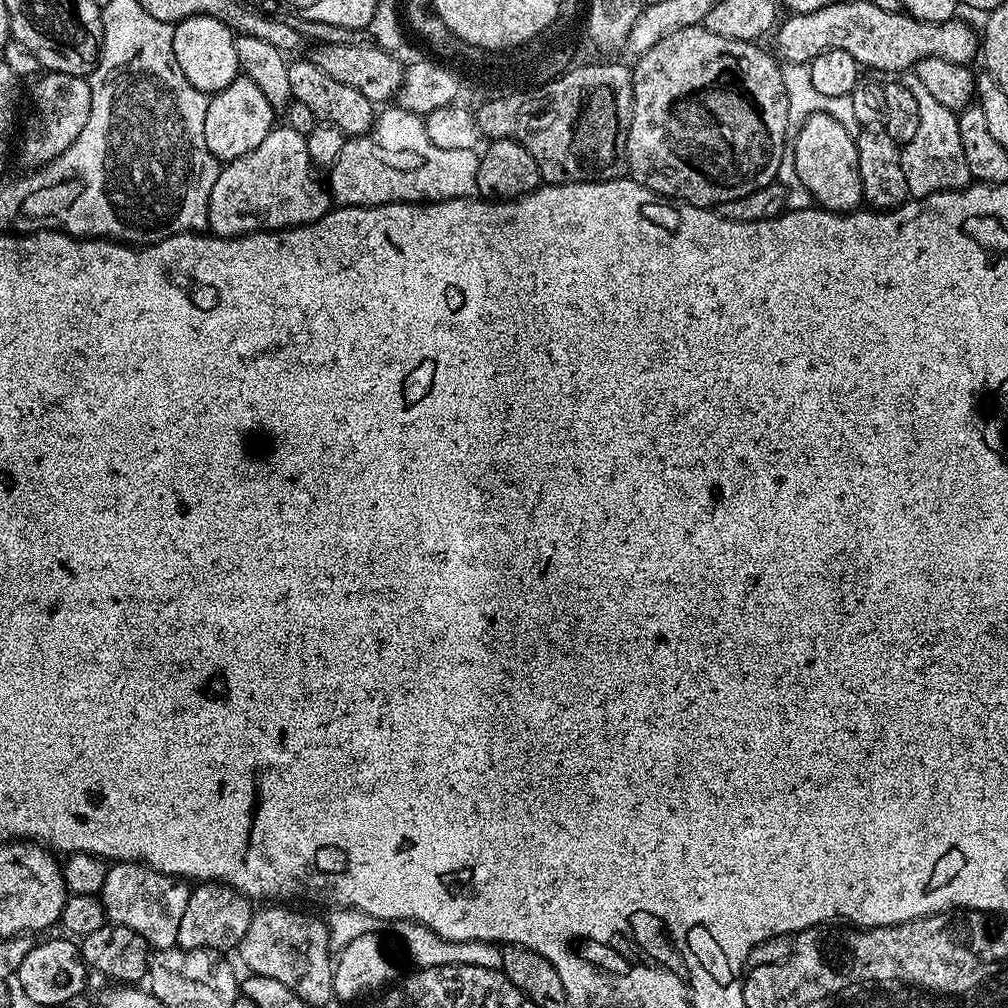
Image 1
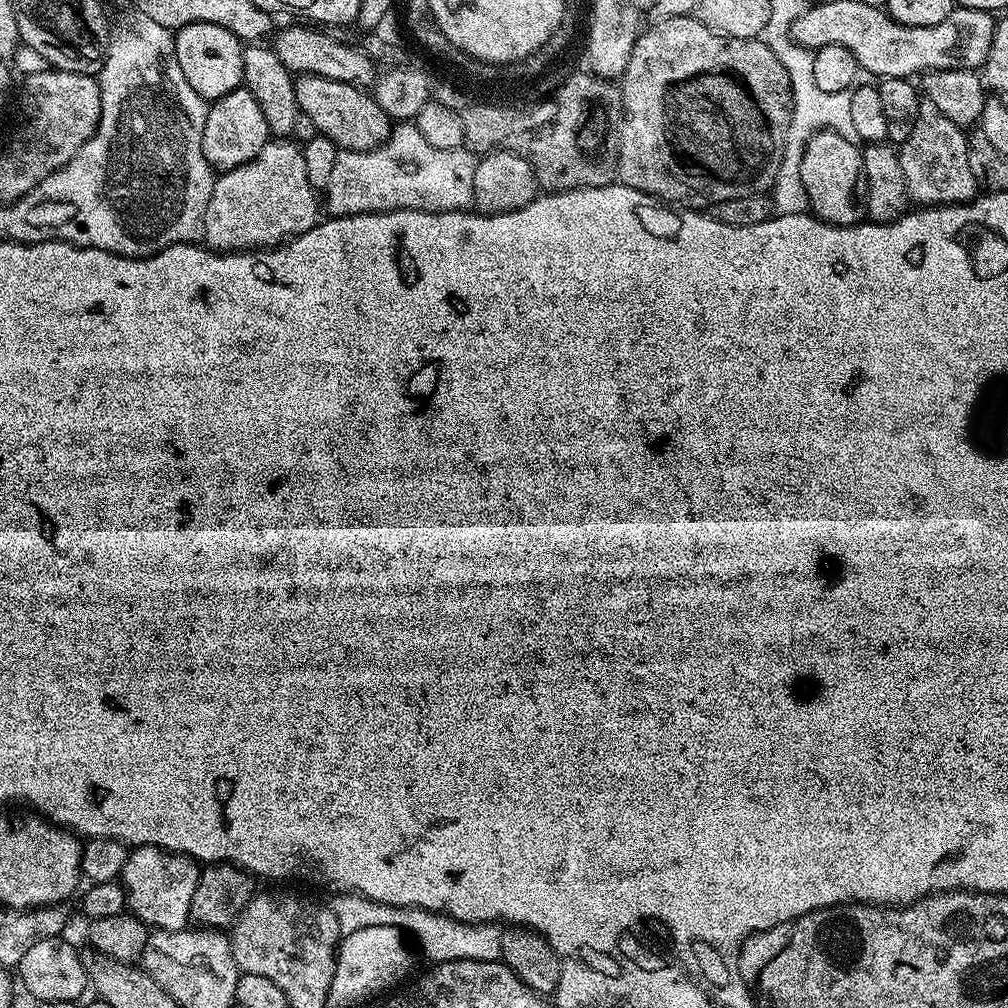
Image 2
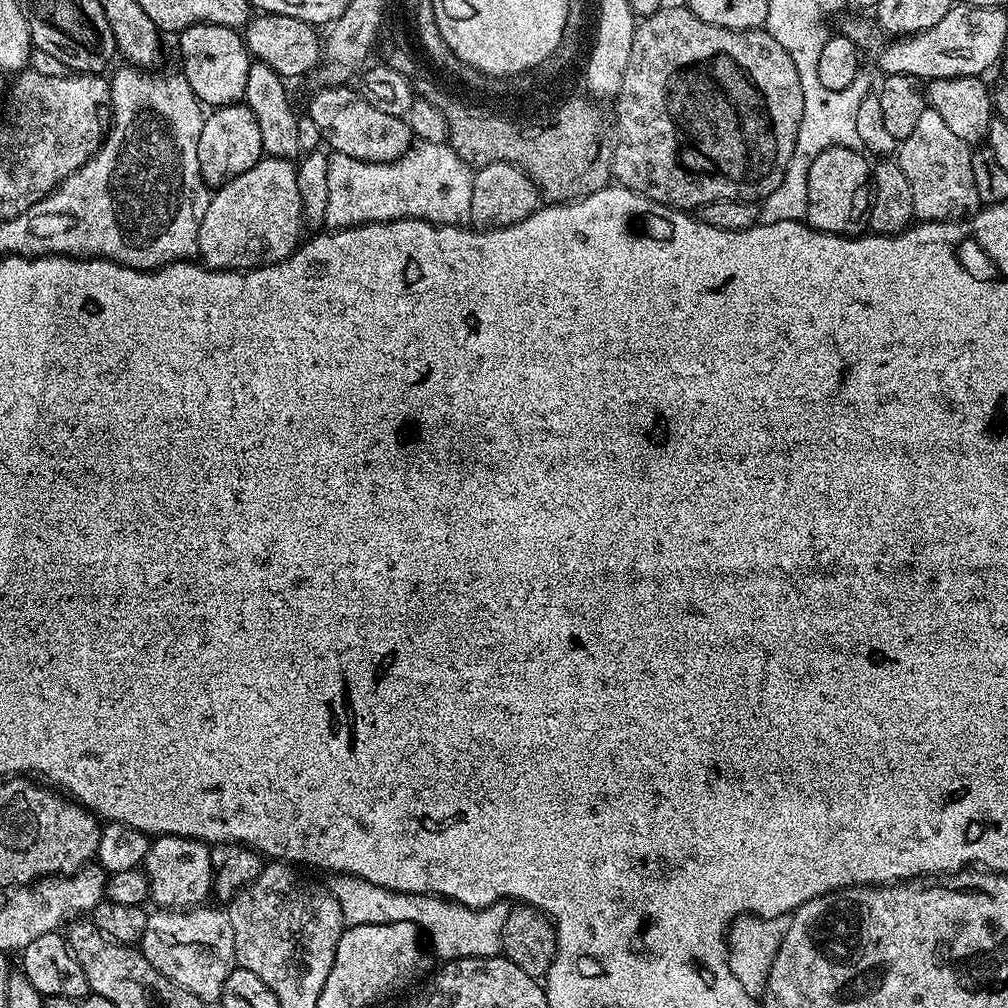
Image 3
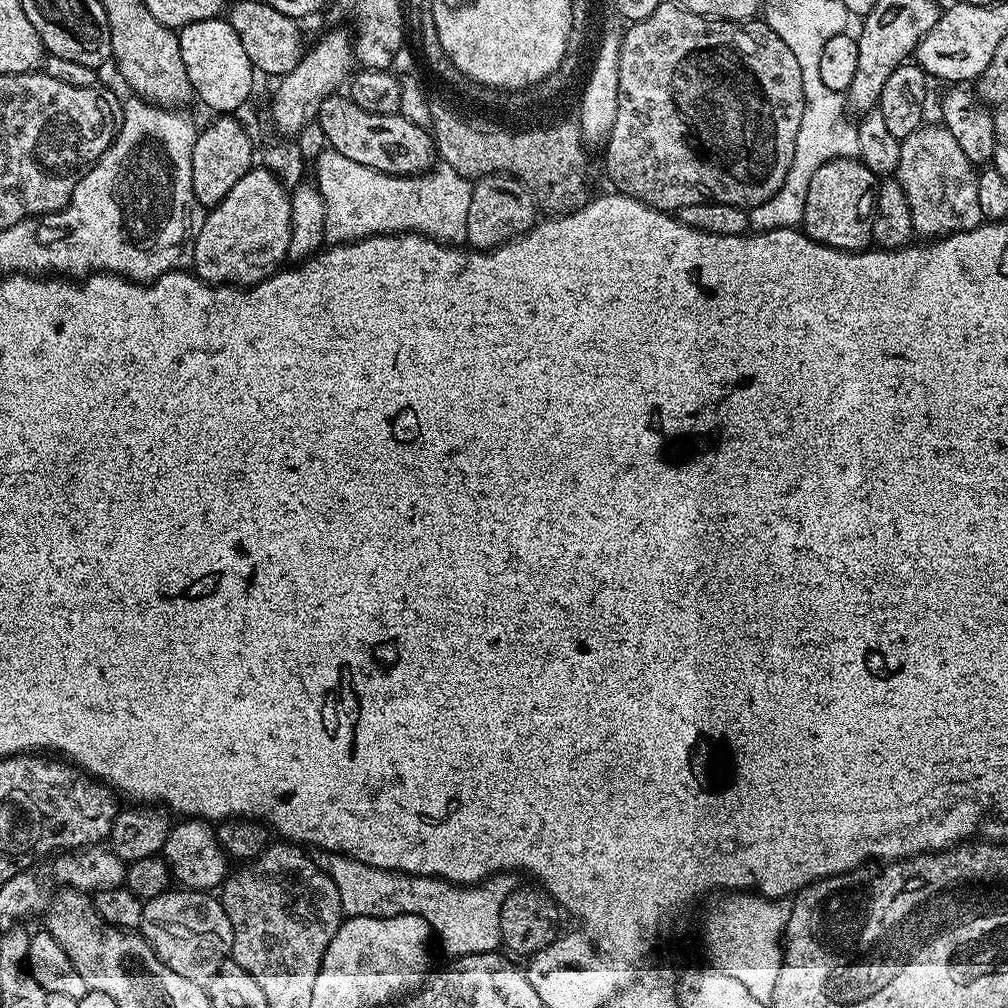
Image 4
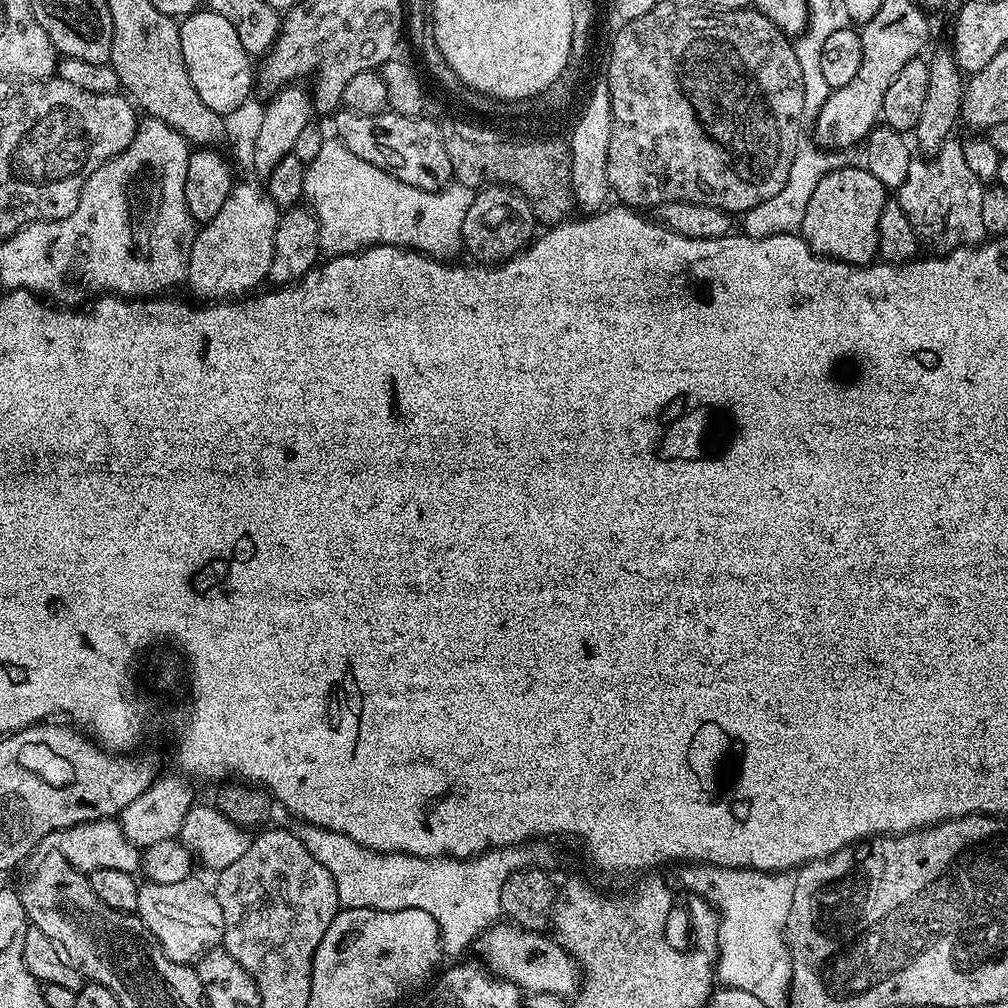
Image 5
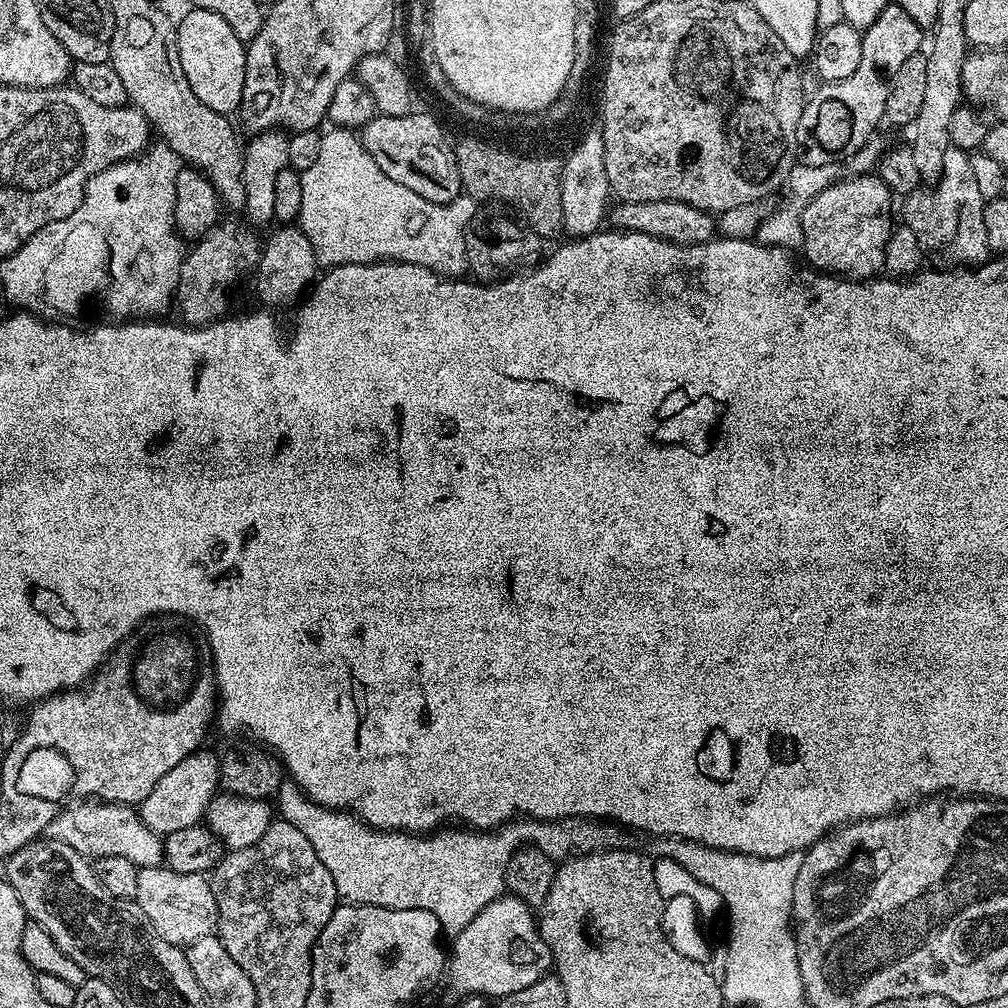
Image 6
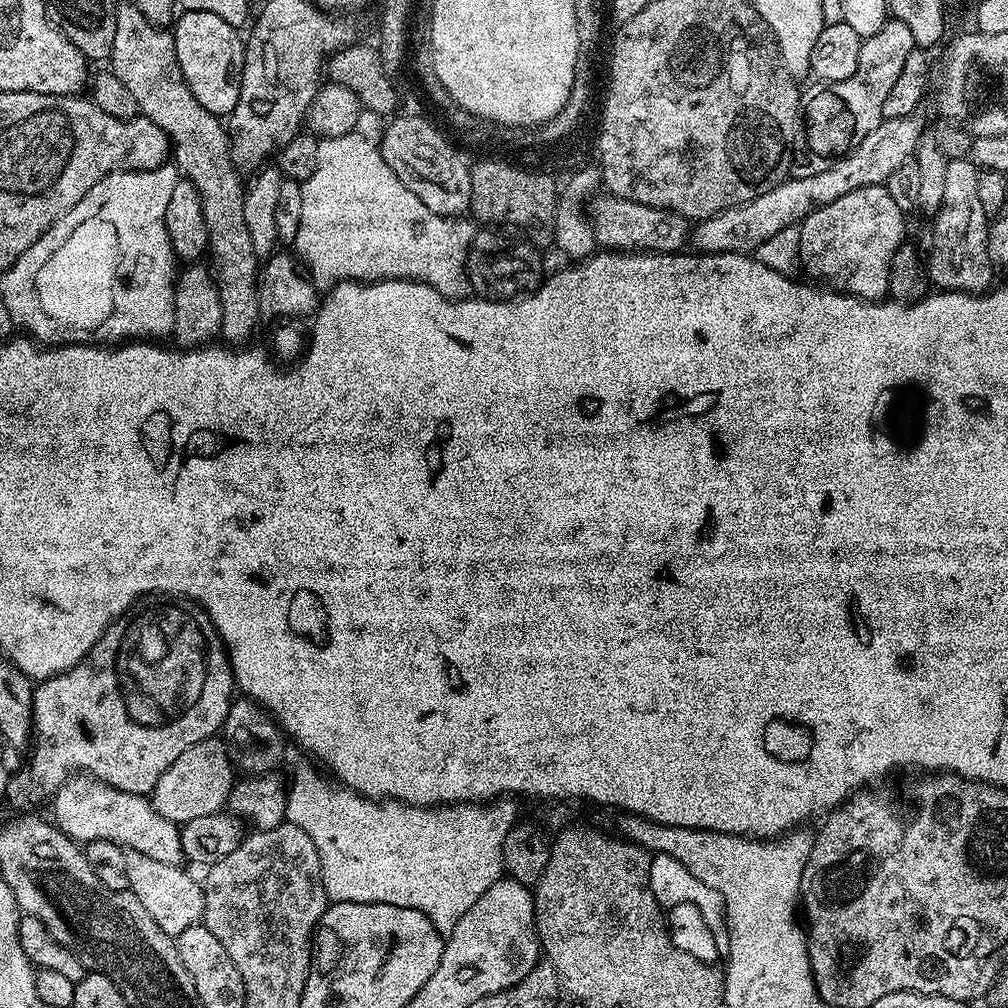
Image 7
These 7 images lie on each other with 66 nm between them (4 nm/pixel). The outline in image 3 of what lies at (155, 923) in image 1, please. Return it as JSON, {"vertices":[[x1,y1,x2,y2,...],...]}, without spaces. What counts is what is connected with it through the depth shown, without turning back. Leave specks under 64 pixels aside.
{"vertices":[[157,836,151,841,144,855,144,862,142,865,142,871,148,878,148,895,150,897,151,903,156,903,155,907,160,910,187,910,194,908,205,903,204,899,209,899,210,893,212,891,212,848,205,844,202,840,191,840,185,836]]}

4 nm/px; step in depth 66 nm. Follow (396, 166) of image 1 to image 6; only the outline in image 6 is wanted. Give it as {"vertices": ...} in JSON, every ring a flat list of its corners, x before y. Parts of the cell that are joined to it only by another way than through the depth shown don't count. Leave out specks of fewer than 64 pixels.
{"vertices":[[335,126,329,129,320,137,322,151,314,161,314,166,300,173,302,210,298,227,306,234,306,238,310,238,317,261,324,266,395,262,429,268,445,278,463,277,468,272,464,232,477,215,478,202,463,194,448,204,426,202,426,198,414,194,414,190,406,190,406,186,398,186,394,178,382,174,382,166,374,162,355,131]]}

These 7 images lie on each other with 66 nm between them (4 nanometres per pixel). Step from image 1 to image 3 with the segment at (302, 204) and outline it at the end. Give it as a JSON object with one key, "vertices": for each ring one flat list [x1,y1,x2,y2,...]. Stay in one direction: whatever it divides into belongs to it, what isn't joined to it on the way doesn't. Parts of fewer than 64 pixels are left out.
{"vertices":[[262,158,254,166,250,166,250,170,238,174,230,182,226,182,223,186,212,192,212,200,206,206,206,218,202,218,202,226,198,230,198,256,204,267,215,268,217,270,247,270,258,268,265,264,277,264,278,262,287,260,289,254,300,247,302,237,305,235,303,232,306,232,306,225,304,222,304,211,302,210,302,194,298,194,296,164,290,160]]}

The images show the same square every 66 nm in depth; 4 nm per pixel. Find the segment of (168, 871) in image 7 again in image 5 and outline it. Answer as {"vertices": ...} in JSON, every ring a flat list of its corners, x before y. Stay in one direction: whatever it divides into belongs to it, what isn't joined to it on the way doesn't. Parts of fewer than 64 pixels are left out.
{"vertices":[[196,878,166,884,141,883,136,912,140,917,140,921,150,930,152,937,162,946,164,954,169,956,175,964,195,965,204,953,224,943,222,906,218,906,215,891,209,885,207,888,206,885,199,884]]}

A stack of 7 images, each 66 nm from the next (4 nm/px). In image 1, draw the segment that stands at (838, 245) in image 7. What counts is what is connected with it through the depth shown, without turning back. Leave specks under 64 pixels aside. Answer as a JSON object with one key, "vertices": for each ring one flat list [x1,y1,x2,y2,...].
{"vertices":[[821,112,806,118,804,125,795,129,790,151,794,154,794,166,798,170,798,178,802,178,802,186,810,190,813,201,819,207,829,212,845,213,857,211,864,204,856,136,848,132,842,122,834,122,830,114]]}

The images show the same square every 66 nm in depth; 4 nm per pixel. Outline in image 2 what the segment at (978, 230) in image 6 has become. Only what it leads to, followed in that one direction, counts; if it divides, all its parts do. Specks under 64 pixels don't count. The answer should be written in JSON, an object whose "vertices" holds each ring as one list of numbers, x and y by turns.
{"vertices":[[921,99,918,122,914,122,914,134,910,134,906,143,898,148,909,197,917,205,966,204,976,199,978,189,974,174,970,171,970,161,966,158,967,145,965,129,950,122,950,118,946,118,946,114,942,114,934,102]]}

